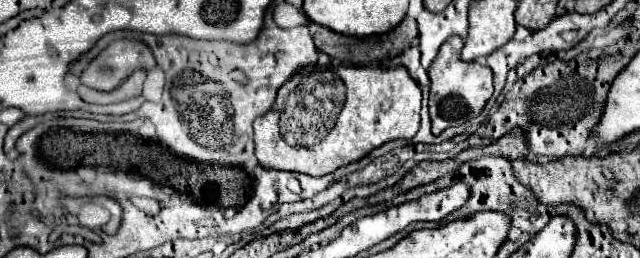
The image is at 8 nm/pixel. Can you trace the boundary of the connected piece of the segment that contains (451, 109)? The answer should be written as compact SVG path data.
M452 35L444 41L440 47L436 59L432 61L428 69L428 77L432 81L430 85L430 119L432 119L432 133L440 135L444 129L462 125L476 117L486 101L492 97L492 71L486 65L480 65L476 61L468 63L460 59L464 41L458 35Z

